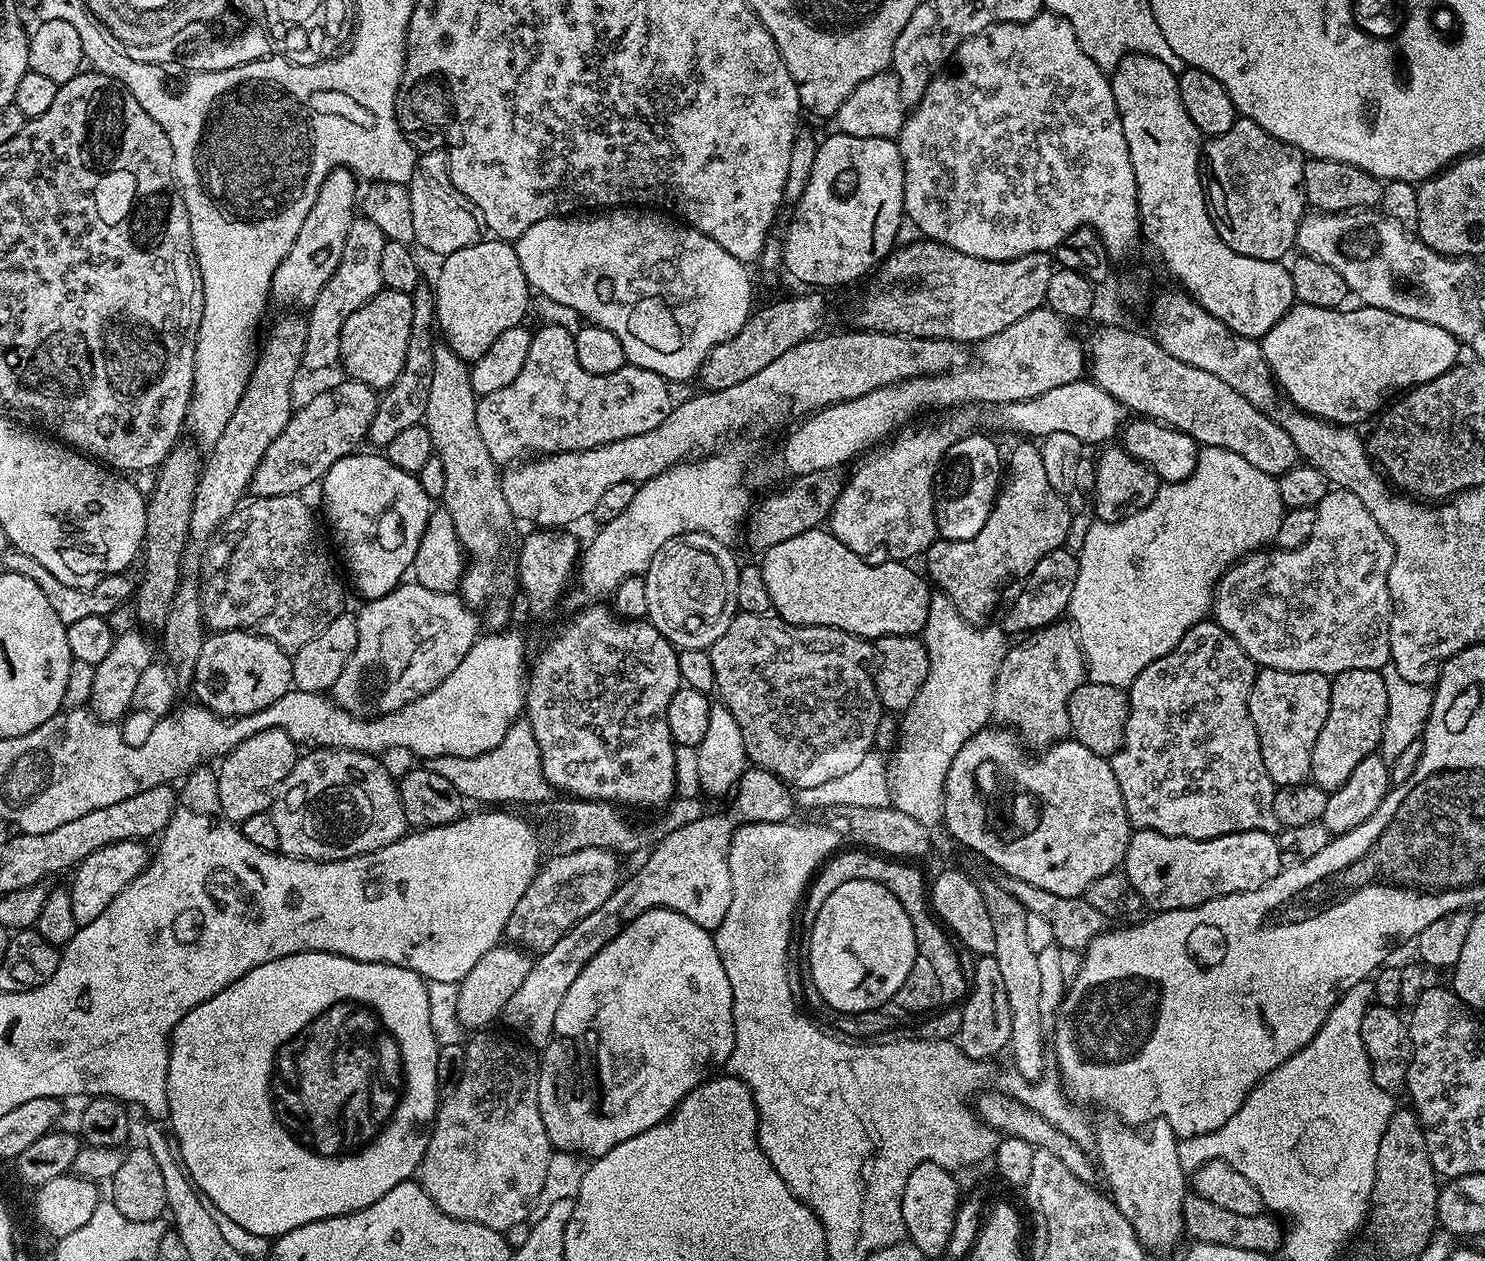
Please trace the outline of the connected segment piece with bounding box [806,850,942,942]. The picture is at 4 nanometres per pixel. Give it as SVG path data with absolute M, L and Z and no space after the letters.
M871 850L852 851L856 852L837 851L813 875L810 887L806 892L806 904L808 900L807 915L809 917L816 916L818 910L822 910L822 902L826 902L826 898L830 898L830 894L834 894L834 890L838 890L838 886L842 886L842 882L854 882L855 880L878 882L882 886L886 886L886 890L890 890L890 894L894 894L894 898L898 898L898 902L902 902L902 906L914 926L916 942L942 942L942 934L938 934L938 930L942 925L930 907L929 885L926 880L924 884L923 874L912 865L915 863L905 862L900 858L889 858Z

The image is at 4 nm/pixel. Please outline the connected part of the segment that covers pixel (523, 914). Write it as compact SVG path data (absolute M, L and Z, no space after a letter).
M591 848L578 852L562 852L553 857L553 860L545 859L541 863L530 886L526 886L526 894L518 898L518 906L514 906L510 914L510 922L504 928L504 936L509 945L531 950L536 954L551 950L554 942L558 942L558 938L565 936L575 924L582 922L586 914L594 914L594 910L598 910L598 906L602 906L602 902L610 898L610 894L622 879L620 864L616 861L618 856L615 852Z

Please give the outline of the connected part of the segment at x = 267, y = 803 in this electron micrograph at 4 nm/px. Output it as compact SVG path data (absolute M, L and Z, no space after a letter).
M270 728L246 738L246 742L223 757L219 761L220 768L216 777L221 816L225 820L239 822L253 814L269 811L274 799L272 791L279 789L296 765L296 748L297 741L290 739L281 728Z

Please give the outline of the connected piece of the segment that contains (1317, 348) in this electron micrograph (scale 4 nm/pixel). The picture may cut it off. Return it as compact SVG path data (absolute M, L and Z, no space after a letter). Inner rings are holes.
M1297 303L1295 306L1289 308L1288 313L1285 314L1259 341L1266 362L1272 368L1272 379L1275 380L1277 385L1282 389L1283 395L1285 392L1285 394L1289 396L1285 397L1287 397L1295 407L1299 408L1301 412L1307 412L1310 416L1317 416L1319 420L1331 420L1332 423L1341 426L1360 426L1356 424L1362 423L1367 416L1373 415L1372 417L1375 417L1377 413L1385 407L1384 399L1386 399L1395 388L1400 388L1399 390L1408 390L1415 385L1430 382L1434 378L1438 378L1442 374L1449 372L1452 368L1455 368L1458 361L1461 359L1461 341L1457 340L1454 334L1442 330L1442 326L1434 326L1430 322L1422 322L1421 320L1415 320L1414 318L1399 316L1398 314L1387 312L1381 308L1356 306L1356 309L1354 309L1353 312L1348 311L1349 310L1337 310L1334 308L1319 308L1318 306Z

